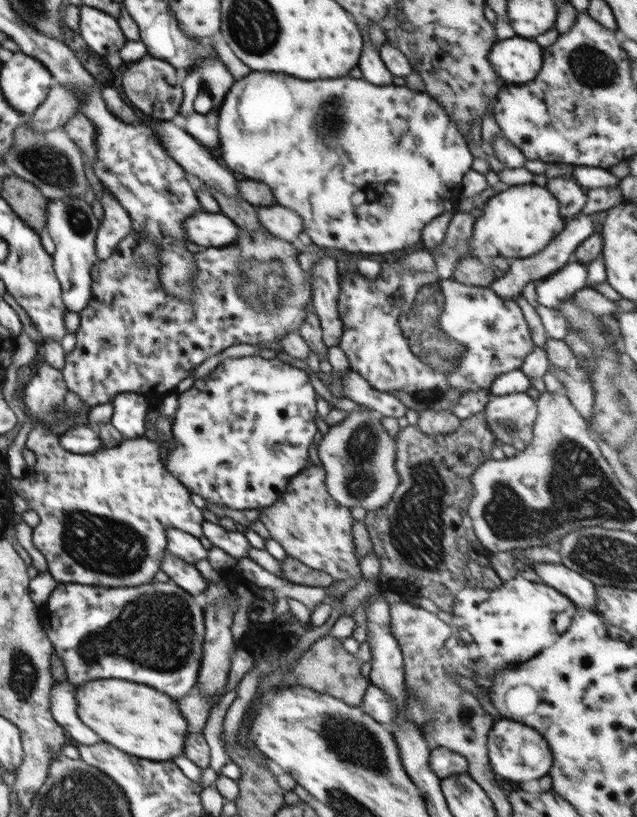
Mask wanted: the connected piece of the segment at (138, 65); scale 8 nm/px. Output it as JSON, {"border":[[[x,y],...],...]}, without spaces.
{"border":[[[150,56],[124,66],[117,73],[117,82],[133,106],[148,114],[150,118],[171,121],[176,114],[179,114],[183,99],[183,88],[178,82],[176,70],[177,68],[174,68],[169,62]]]}

